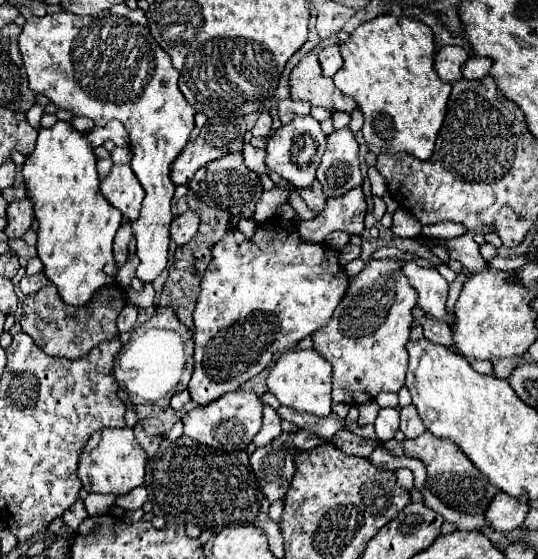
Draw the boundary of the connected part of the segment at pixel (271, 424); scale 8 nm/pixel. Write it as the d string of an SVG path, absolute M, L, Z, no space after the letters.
M264 406L262 430L254 436L254 444L256 446L268 446L268 442L272 442L280 434L282 434L282 428L280 428L280 418L276 416L276 410L272 406Z

